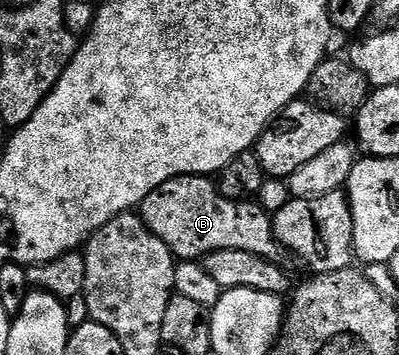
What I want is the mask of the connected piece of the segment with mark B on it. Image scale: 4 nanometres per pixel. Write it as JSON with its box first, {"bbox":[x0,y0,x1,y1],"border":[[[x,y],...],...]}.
{"bbox":[145,175,272,259],"border":[[[187,175],[160,183],[160,187],[146,197],[145,220],[152,223],[182,259],[202,259],[205,253],[217,254],[224,249],[261,250],[262,241],[272,237],[271,214],[257,200],[225,197],[210,181],[213,180],[206,175]]]}

